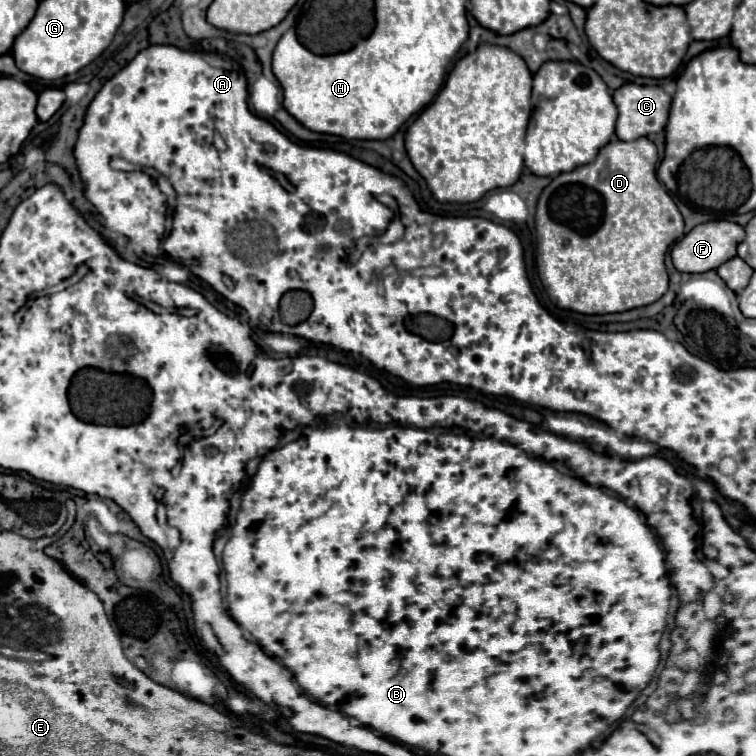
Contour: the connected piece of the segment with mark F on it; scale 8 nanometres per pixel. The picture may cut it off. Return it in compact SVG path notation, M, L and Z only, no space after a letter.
M710 220L706 224L698 224L692 228L682 240L678 240L672 248L672 262L680 272L708 272L724 264L726 260L737 255L737 247L745 241L745 226L730 220Z

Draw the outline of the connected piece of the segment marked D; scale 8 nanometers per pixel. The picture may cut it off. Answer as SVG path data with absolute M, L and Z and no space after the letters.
M638 138L632 142L608 142L594 162L558 174L538 198L538 276L548 298L564 310L580 314L624 312L656 302L668 290L664 266L666 250L684 234L684 220L674 200L656 178L658 152L654 142Z

